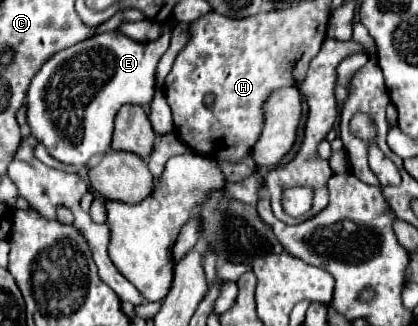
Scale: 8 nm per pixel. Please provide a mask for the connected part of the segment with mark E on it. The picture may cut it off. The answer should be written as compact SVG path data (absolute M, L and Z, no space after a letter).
M172 23L162 24L162 30L163 34L160 38L148 41L148 43L132 41L130 37L116 33L116 31L96 33L94 37L80 41L80 43L52 55L42 65L38 75L32 79L30 89L28 89L28 97L26 97L26 111L28 111L26 117L28 117L32 137L38 143L44 143L46 151L64 165L84 167L92 157L102 155L110 147L116 111L124 103L146 105L154 97L154 71L156 71L160 57L170 46Z

